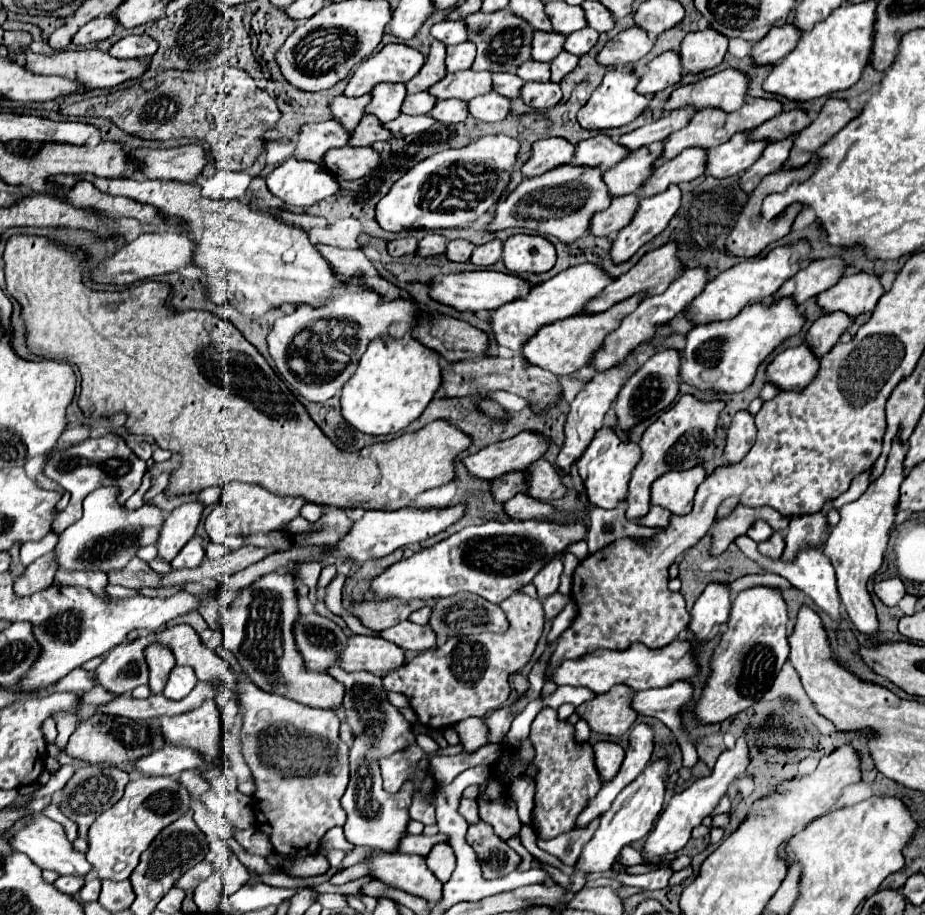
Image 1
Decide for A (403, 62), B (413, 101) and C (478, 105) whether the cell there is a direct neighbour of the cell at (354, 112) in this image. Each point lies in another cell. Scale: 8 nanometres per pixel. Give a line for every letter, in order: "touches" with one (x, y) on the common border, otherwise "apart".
A: touches (356, 96)
B: apart
C: apart

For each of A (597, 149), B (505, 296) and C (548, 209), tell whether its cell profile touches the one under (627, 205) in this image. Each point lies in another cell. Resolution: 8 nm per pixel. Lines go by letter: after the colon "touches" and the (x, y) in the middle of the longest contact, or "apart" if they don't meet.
A: apart
B: apart
C: touches (598, 212)

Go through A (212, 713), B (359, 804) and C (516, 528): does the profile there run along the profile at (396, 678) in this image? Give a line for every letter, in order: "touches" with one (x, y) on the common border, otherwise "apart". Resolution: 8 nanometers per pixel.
A: apart
B: touches (382, 684)
C: touches (510, 595)

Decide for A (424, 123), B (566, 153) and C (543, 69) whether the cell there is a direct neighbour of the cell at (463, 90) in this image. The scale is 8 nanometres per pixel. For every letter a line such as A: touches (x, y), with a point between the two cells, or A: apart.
A: apart
B: apart
C: apart

